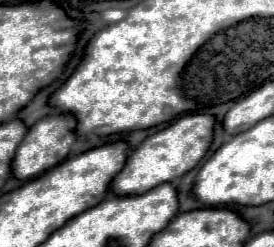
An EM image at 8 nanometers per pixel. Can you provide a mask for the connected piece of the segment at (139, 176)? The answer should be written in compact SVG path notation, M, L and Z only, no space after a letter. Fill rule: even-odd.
M192 113L192 115L184 115L184 117L176 119L172 125L158 131L156 135L150 135L140 147L136 147L130 153L124 169L114 177L114 181L110 185L112 193L140 195L140 193L146 193L162 183L174 181L174 179L186 175L188 171L192 171L202 161L202 157L208 153L208 149L212 145L214 123L216 123L214 115Z

